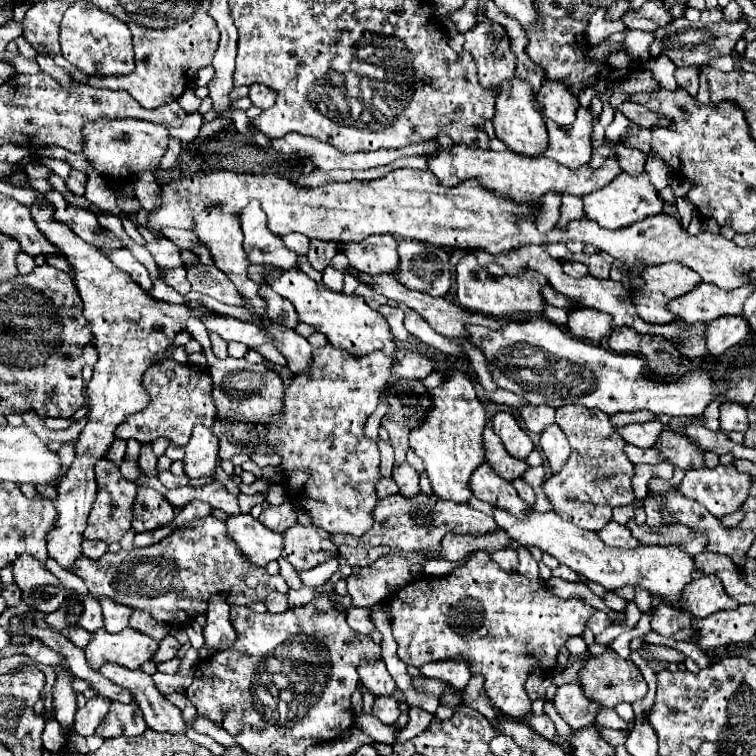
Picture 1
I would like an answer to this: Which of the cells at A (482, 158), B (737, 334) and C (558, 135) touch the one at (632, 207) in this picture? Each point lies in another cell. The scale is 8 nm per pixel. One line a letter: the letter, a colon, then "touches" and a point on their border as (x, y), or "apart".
A: touches (602, 186)
B: apart
C: apart

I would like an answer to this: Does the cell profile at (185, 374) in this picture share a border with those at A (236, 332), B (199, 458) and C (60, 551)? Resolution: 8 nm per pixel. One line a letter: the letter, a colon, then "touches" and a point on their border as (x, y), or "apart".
A: apart
B: touches (192, 430)
C: touches (140, 410)

